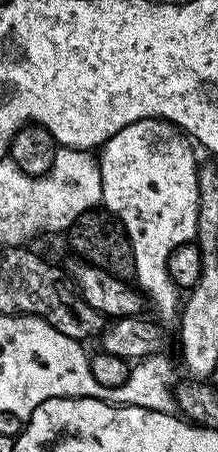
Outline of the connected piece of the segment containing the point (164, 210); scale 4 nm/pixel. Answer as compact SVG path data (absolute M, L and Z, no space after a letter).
M147 118L144 122L128 124L128 128L120 128L120 132L108 139L97 155L102 181L101 205L119 222L130 222L125 232L134 249L134 278L137 285L148 295L149 301L151 298L155 308L166 318L172 317L173 314L175 317L180 306L179 291L168 276L168 256L177 246L193 243L198 236L200 162L199 159L194 159L193 149L195 150L195 147L191 139L176 132L171 123L161 118Z

